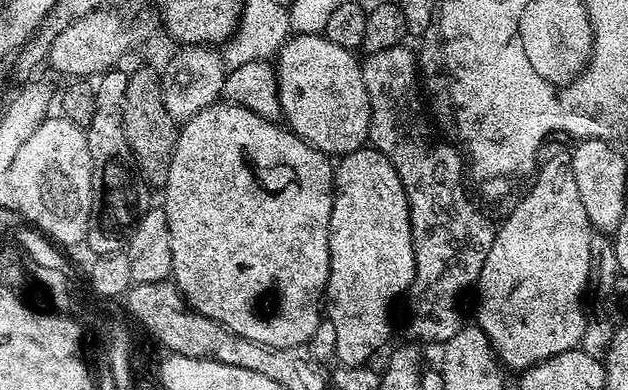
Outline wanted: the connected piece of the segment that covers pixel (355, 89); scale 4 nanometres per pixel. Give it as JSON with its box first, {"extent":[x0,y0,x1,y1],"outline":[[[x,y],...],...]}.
{"extent":[274,33,370,155],"outline":[[[298,33],[287,38],[274,61],[283,124],[298,133],[303,141],[329,155],[352,153],[355,149],[365,148],[368,141],[370,95],[366,95],[362,65],[358,57],[356,61],[356,56],[353,50],[338,47],[338,43],[330,43],[328,37],[319,33]]]}

